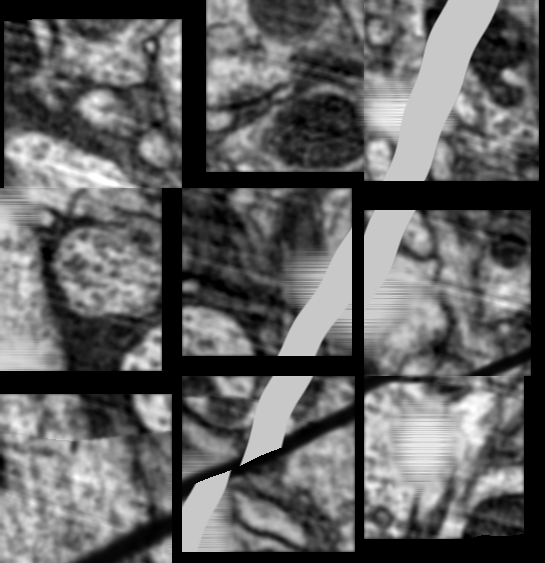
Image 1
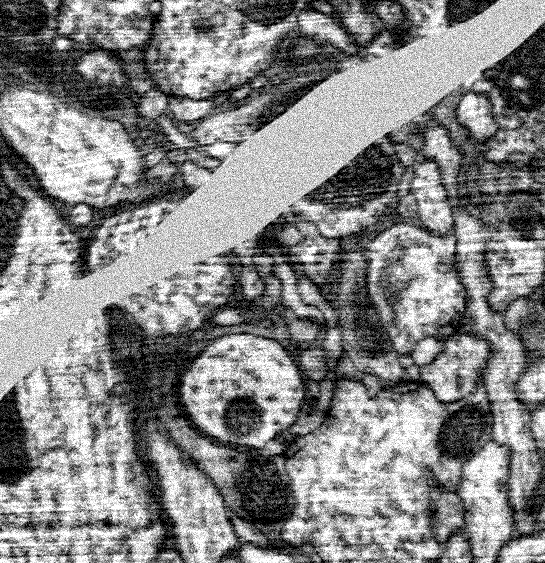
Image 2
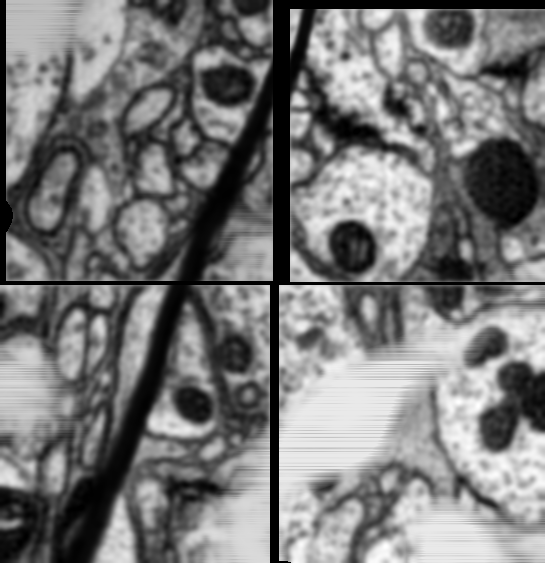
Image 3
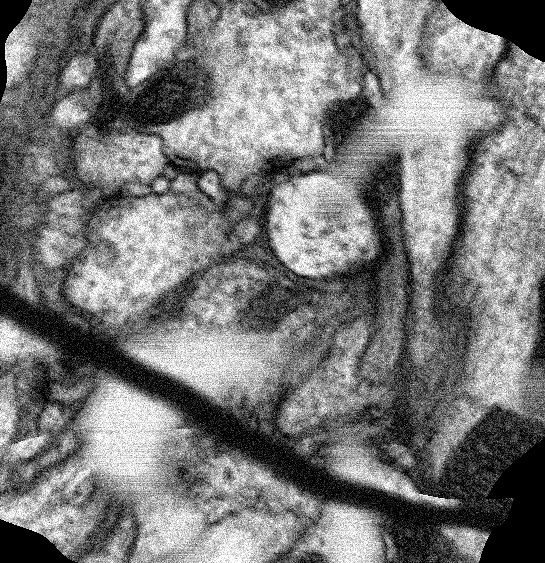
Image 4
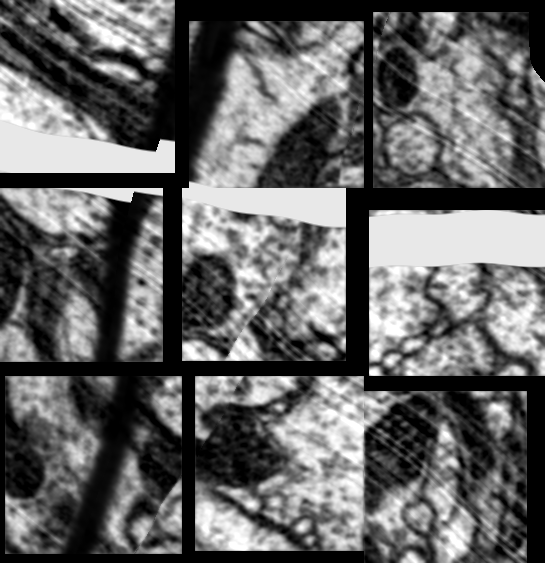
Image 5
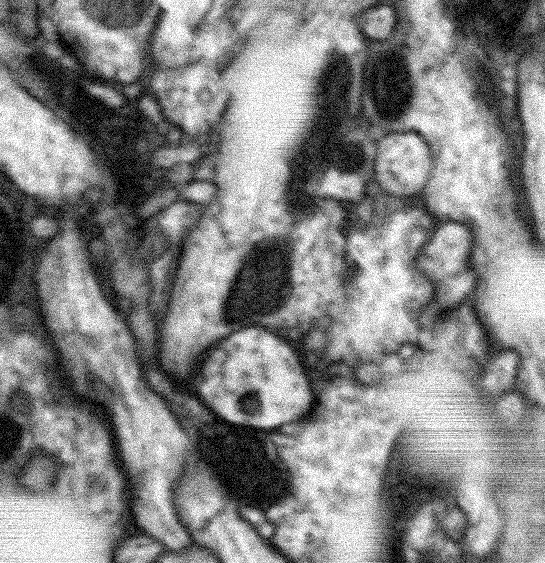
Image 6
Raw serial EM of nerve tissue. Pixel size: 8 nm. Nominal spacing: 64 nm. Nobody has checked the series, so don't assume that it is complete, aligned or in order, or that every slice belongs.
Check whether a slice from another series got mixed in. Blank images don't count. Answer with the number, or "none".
3

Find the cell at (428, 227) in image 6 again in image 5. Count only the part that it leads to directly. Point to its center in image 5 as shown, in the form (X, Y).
(380, 306)

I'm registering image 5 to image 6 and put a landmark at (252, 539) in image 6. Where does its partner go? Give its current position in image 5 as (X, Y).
(234, 515)

